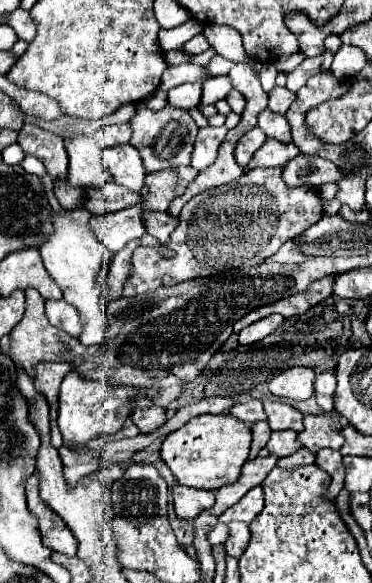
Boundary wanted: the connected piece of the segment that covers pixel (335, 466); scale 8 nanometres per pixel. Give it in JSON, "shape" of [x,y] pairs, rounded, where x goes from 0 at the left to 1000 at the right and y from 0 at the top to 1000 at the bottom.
{"shape":[[[863,770],[863,774],[852,777],[852,791],[847,791],[847,794],[890,815],[892,825],[879,846],[874,846],[874,852],[901,858],[922,837],[927,822],[922,780],[917,780],[911,774],[901,774],[901,770]]]}

